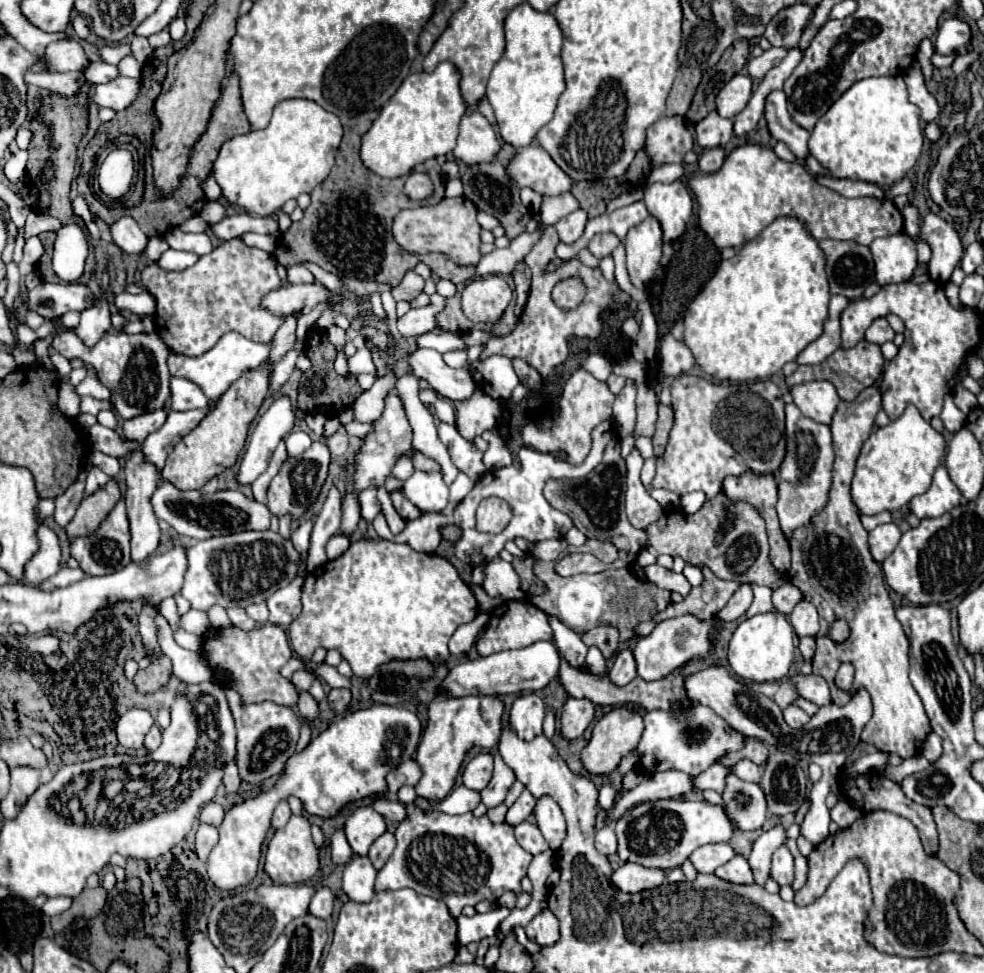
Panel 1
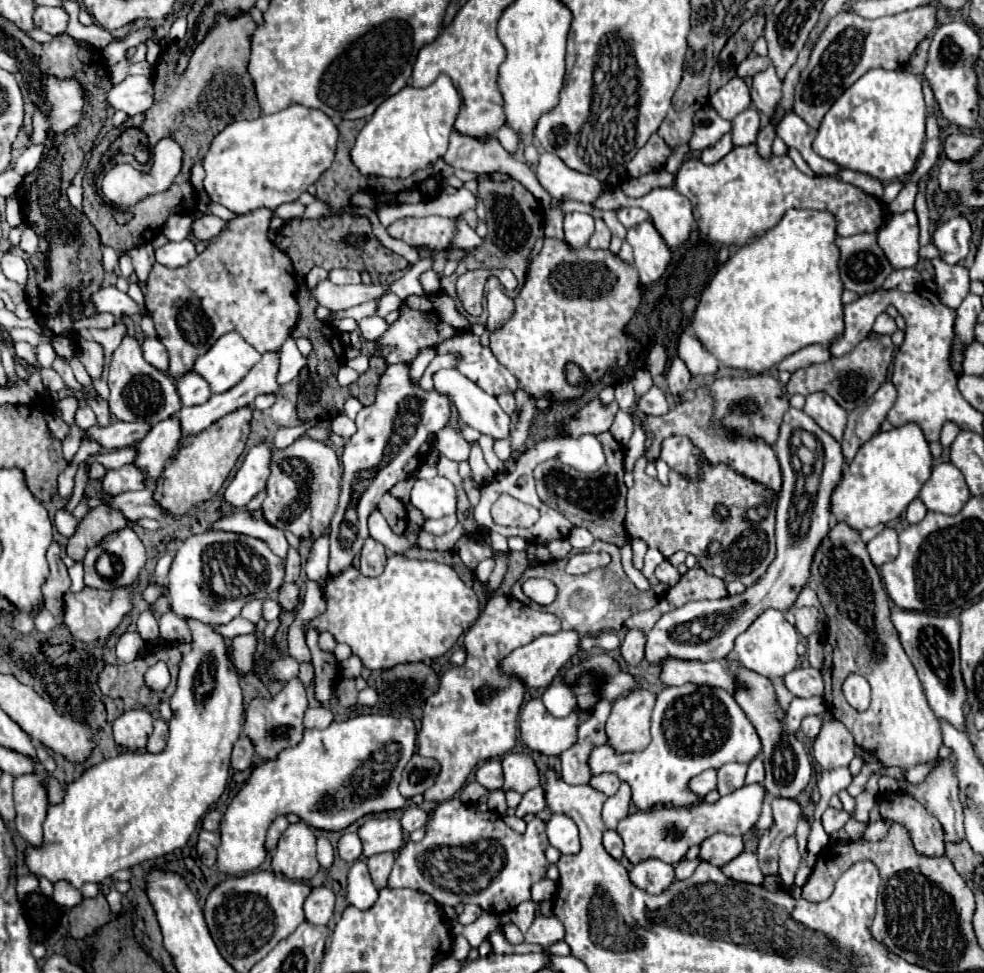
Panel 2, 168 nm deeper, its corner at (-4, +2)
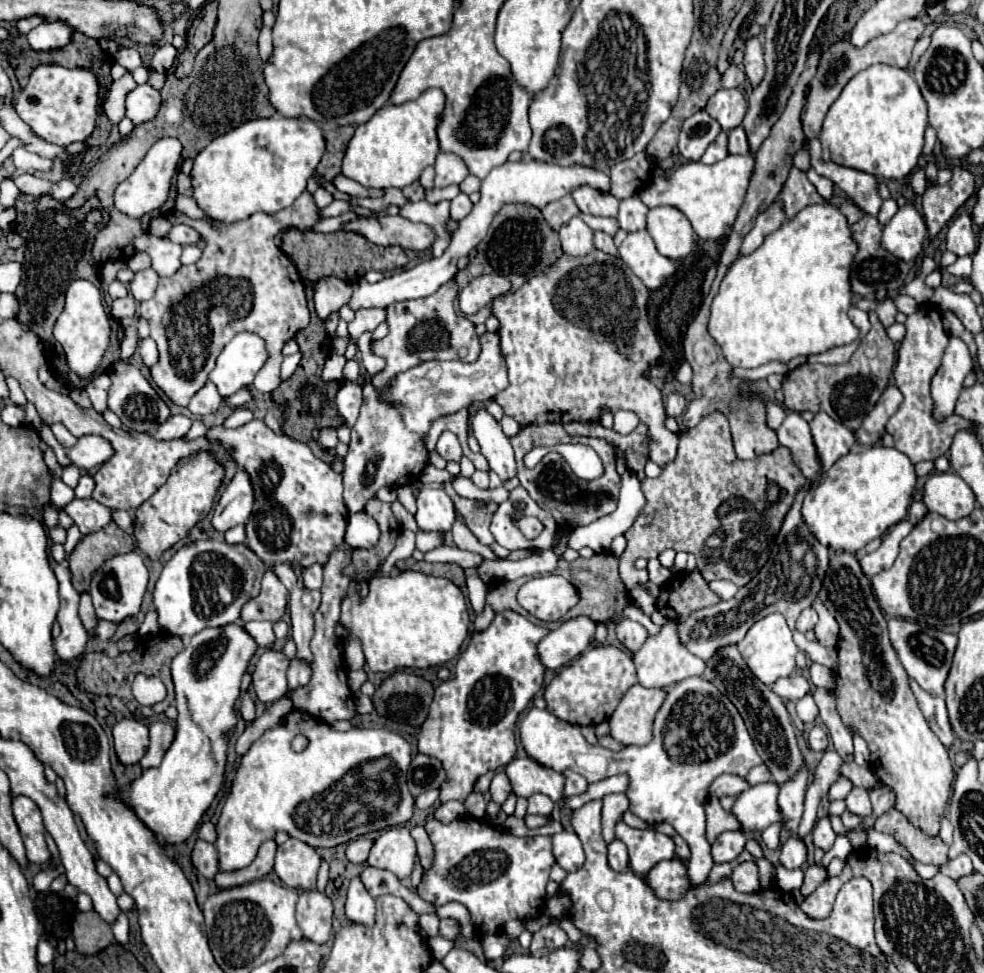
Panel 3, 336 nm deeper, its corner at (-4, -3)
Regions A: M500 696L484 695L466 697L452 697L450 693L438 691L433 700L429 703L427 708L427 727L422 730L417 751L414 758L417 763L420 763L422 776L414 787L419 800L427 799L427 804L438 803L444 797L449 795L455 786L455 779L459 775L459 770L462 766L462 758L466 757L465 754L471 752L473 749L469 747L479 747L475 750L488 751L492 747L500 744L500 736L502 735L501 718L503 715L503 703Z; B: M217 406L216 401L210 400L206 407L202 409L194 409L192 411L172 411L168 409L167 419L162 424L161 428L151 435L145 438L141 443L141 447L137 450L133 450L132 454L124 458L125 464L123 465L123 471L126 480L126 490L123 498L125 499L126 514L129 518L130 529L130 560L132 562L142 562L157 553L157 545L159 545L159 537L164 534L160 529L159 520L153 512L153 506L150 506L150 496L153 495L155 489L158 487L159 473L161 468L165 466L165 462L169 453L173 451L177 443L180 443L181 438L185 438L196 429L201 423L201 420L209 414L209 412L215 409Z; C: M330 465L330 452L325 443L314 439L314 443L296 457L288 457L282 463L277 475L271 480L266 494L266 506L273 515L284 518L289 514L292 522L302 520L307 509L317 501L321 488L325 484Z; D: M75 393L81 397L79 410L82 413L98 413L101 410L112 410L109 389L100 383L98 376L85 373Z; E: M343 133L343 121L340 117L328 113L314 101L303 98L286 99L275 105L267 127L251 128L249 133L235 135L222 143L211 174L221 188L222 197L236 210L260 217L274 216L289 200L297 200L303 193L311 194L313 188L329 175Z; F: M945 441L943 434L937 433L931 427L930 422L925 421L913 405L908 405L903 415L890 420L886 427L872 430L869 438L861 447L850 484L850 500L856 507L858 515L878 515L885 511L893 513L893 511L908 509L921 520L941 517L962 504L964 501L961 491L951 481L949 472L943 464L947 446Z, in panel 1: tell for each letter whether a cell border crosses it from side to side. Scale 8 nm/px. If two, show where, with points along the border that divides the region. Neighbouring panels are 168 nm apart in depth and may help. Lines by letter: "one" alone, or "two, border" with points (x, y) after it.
A: one
B: two, border (141, 447), (144, 457), (159, 472)
C: one
D: two, border (81, 397), (90, 395), (99, 400), (109, 401)
E: one
F: two, border (942, 464), (933, 471), (928, 489), (917, 494), (907, 504), (907, 508)

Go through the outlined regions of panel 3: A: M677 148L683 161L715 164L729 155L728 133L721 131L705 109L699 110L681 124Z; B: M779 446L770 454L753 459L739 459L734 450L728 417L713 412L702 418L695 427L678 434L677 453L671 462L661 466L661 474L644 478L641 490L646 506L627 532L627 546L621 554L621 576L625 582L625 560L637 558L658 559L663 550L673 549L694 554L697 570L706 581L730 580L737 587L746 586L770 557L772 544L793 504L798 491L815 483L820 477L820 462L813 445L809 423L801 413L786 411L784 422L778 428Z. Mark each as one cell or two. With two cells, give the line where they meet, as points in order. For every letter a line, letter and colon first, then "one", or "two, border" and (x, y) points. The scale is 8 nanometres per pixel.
A: two, border (721, 132), (708, 144), (700, 160)
B: two, border (779, 445), (784, 445), (788, 449), (792, 455), (793, 462), (800, 470), (807, 484)

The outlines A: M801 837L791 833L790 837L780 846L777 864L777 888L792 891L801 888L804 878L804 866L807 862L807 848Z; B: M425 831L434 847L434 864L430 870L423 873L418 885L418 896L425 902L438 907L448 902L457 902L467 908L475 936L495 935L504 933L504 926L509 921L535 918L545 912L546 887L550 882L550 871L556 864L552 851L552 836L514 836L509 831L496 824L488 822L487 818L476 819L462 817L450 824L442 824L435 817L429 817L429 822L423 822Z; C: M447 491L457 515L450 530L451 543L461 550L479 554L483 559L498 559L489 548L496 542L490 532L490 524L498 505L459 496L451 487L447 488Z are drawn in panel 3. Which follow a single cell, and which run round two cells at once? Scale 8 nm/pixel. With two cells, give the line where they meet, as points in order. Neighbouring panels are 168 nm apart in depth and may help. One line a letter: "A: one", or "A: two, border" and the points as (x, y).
A: two, border (778, 864), (783, 865), (789, 870), (803, 867)
B: one
C: two, border (457, 518), (472, 533), (488, 547)

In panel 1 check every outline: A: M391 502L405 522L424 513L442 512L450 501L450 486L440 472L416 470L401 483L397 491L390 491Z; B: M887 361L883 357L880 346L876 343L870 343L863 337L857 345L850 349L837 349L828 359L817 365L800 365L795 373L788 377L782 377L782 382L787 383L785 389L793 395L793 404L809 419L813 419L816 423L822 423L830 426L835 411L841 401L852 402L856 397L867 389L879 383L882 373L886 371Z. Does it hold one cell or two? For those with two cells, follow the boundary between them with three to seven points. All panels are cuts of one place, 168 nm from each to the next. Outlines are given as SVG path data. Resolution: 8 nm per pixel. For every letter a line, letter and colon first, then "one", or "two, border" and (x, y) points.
A: two, border (400, 488), (411, 501), (422, 513)
B: two, border (789, 390), (794, 385), (808, 380), (828, 380), (842, 400)

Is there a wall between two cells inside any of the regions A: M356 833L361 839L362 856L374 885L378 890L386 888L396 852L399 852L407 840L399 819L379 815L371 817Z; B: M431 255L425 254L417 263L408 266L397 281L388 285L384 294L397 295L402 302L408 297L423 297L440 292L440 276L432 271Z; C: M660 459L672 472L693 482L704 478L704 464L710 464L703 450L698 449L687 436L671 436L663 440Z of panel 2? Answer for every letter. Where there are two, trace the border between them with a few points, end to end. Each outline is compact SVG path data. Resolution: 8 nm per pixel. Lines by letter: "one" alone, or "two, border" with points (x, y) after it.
A: two, border (395, 854), (390, 851), (383, 851), (377, 852), (365, 859)
B: two, border (431, 269), (427, 269), (420, 276), (421, 287), (425, 294)
C: one

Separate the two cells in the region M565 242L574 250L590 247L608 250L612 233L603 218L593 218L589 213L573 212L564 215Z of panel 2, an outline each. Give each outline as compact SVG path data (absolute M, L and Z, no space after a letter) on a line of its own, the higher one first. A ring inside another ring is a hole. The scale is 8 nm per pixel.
M573 212L564 215L565 242L574 250L588 246L595 230L595 220L589 213Z
M594 218L594 220L596 226L593 236L590 237L588 242L588 247L594 250L608 250L612 240L612 233L603 218Z

